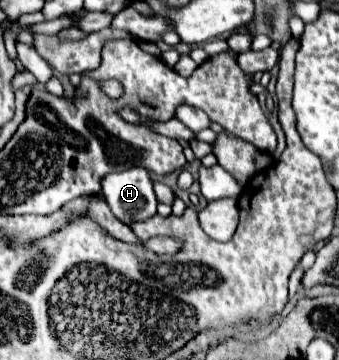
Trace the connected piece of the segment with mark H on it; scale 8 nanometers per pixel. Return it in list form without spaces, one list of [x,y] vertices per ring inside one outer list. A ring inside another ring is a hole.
[[[140,166],[106,176],[102,180],[102,194],[106,196],[112,214],[124,224],[146,220],[156,214],[156,194],[150,174]]]

